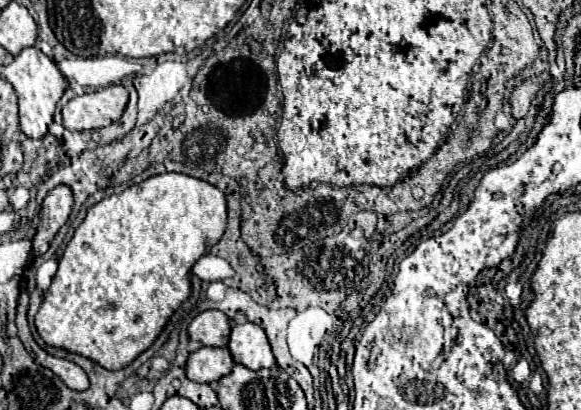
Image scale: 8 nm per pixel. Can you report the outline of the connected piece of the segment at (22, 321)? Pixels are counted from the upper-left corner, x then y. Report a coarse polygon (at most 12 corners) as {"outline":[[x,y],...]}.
{"outline":[[27,292],[19,294],[17,328],[23,346],[37,364],[55,372],[75,392],[89,388],[77,364],[47,354],[27,326]]}

